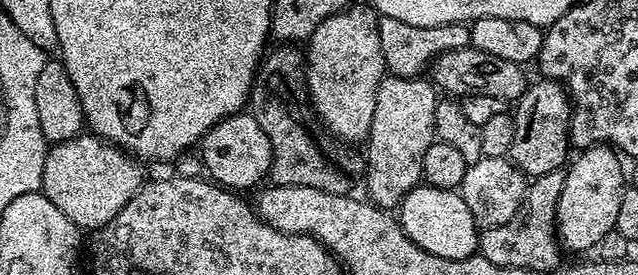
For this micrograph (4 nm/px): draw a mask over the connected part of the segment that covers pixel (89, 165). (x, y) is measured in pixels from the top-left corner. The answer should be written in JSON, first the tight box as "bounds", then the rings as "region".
{"bounds":[40,133,143,229],"region":[[[82,133],[74,139],[54,143],[46,150],[40,192],[79,229],[100,229],[106,227],[119,213],[119,209],[123,209],[123,205],[127,205],[127,201],[131,201],[131,197],[143,186],[140,166],[142,164],[136,158],[130,157],[120,147],[105,142],[100,135]]]}

